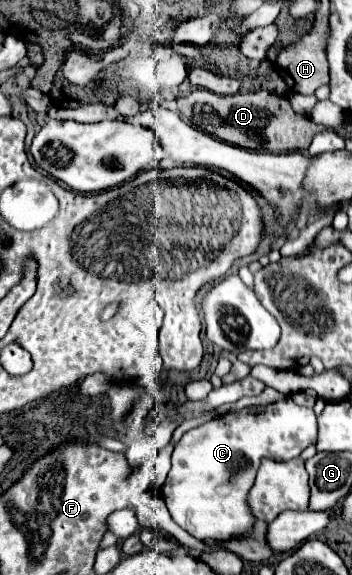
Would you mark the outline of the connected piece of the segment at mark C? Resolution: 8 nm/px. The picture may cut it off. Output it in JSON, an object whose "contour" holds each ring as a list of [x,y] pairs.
{"contour":[[[292,397],[270,405],[246,407],[186,431],[172,451],[172,469],[162,487],[162,499],[172,519],[202,543],[246,535],[256,523],[248,507],[248,491],[260,459],[294,459],[316,441],[316,433],[314,411],[296,405]]]}

